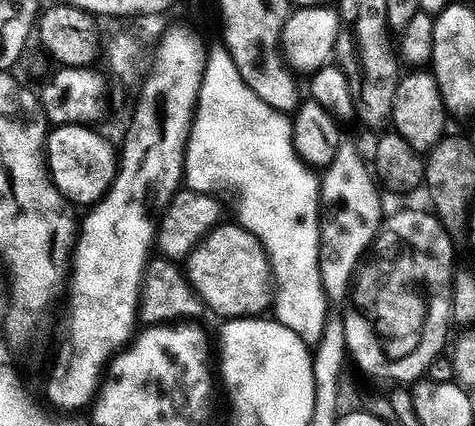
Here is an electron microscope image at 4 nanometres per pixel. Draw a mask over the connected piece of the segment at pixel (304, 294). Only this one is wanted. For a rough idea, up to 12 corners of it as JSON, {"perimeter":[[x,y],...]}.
{"perimeter":[[208,52],[185,187],[238,190],[272,312],[322,334],[320,180],[292,118]]}

